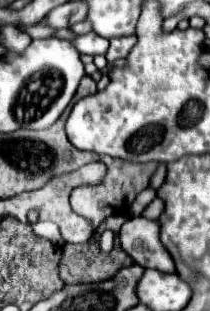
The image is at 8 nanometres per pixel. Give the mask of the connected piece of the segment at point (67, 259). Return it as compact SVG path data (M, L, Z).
M112 215L98 225L98 229L90 241L86 241L82 245L66 243L62 247L60 279L64 283L94 283L94 281L102 281L102 279L112 277L120 267L132 265L134 261L128 257L128 253L124 253L120 249L118 237L114 241L114 249L110 251L110 255L102 255L98 251L100 233L106 229L116 233L124 221L126 221L124 215Z

